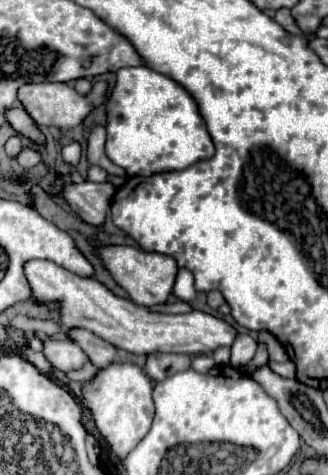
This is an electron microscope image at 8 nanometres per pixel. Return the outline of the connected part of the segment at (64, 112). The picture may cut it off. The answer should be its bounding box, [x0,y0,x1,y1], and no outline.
[19,83,107,129]

